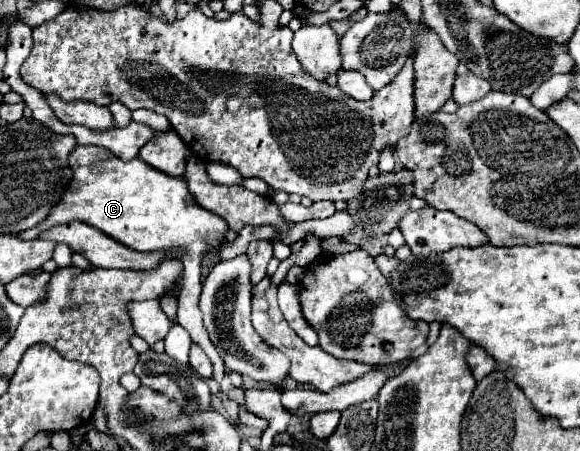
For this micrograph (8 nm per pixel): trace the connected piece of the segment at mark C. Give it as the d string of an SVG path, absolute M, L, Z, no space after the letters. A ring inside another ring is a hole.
M77 145L71 151L69 165L73 171L73 181L67 187L67 193L63 193L63 201L59 201L59 205L51 209L51 217L45 217L33 229L17 233L17 237L35 239L45 229L57 223L83 221L103 231L111 239L127 245L133 251L151 253L151 251L185 249L181 259L187 267L187 275L183 279L183 291L177 297L179 299L177 321L189 331L193 343L197 343L209 355L215 367L213 379L221 383L225 375L225 365L219 353L215 351L215 345L211 345L211 339L203 327L203 317L197 303L201 295L201 259L209 249L223 243L227 233L227 223L219 215L211 215L209 211L201 209L193 201L191 193L187 191L185 179L171 177L163 171L157 171L137 157L129 163L123 163L119 161L119 157L115 157L111 151L103 147Z

